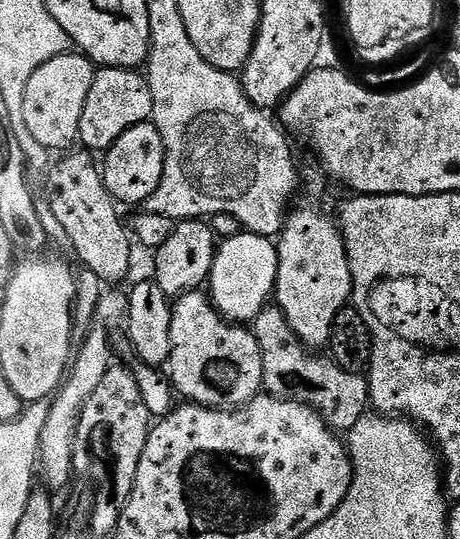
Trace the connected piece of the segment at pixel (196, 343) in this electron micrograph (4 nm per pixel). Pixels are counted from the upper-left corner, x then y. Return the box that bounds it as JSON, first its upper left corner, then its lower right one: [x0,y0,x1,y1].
[167,292,265,410]

